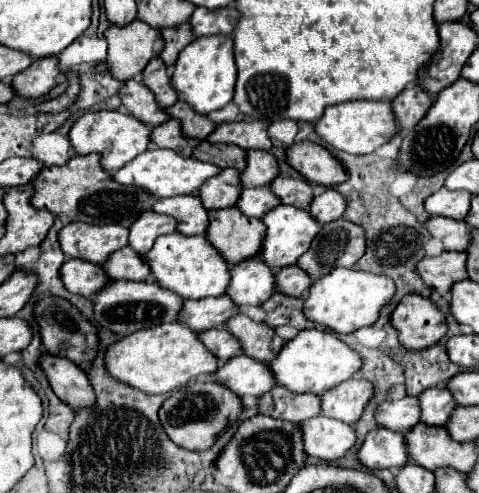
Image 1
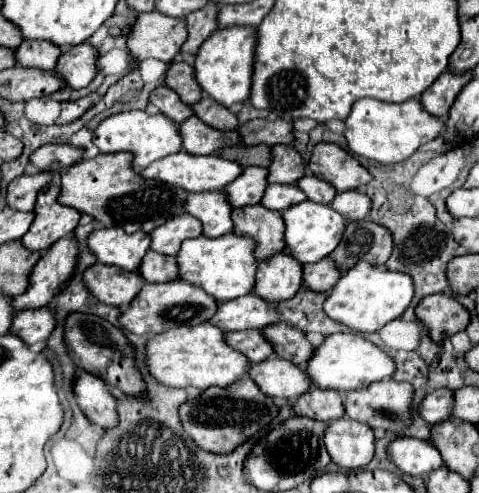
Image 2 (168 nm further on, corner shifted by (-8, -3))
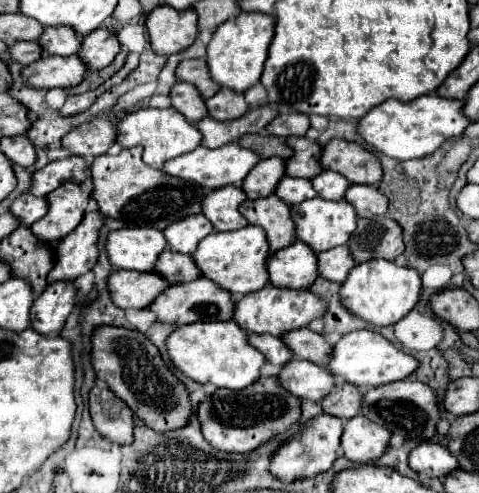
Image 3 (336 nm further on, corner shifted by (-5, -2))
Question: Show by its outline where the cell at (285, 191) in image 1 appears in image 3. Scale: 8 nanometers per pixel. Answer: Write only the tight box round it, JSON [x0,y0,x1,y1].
[311,171,349,201]

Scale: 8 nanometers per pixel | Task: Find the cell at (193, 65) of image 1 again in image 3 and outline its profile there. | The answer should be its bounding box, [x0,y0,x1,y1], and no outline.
[207,15,275,93]

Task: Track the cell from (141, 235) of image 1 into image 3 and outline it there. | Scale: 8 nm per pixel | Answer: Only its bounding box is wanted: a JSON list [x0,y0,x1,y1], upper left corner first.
[163,213,213,253]

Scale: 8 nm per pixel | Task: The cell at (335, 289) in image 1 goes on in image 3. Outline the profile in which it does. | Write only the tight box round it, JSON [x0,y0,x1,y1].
[341,259,421,327]

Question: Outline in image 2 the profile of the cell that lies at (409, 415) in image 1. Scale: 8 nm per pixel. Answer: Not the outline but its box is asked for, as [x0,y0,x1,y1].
[418,388,454,424]

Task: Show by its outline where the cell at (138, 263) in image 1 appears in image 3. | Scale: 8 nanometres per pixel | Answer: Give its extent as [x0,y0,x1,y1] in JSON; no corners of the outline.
[155,251,201,285]

